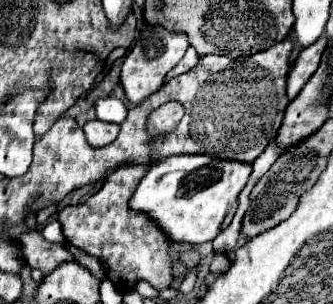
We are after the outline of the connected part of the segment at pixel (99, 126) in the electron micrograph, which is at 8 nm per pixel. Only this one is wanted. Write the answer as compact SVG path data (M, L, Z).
M92 120L92 122L84 124L86 140L94 148L102 148L102 146L114 142L116 136L118 136L118 130L120 130L118 124L108 124L108 122L102 122L102 120Z

